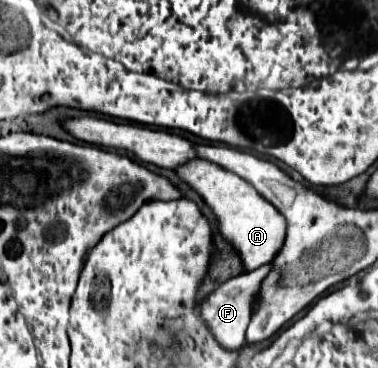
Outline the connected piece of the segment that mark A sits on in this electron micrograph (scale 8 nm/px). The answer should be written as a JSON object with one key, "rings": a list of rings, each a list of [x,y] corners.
{"rings":[[[202,158],[180,166],[176,172],[212,208],[220,222],[220,234],[240,252],[246,270],[256,270],[258,266],[274,260],[286,238],[286,218],[274,206],[270,206],[270,202],[264,200],[250,182],[244,182],[238,174]]]}

